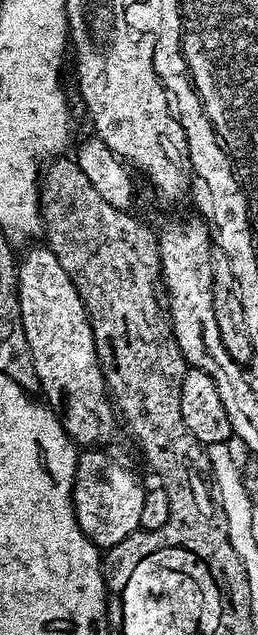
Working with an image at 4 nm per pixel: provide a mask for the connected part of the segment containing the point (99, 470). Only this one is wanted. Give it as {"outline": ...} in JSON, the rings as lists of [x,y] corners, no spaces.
{"outline":[[[85,449],[77,456],[77,468],[73,478],[73,512],[79,521],[79,529],[99,549],[108,549],[119,545],[133,531],[139,528],[139,516],[143,509],[143,497],[147,490],[146,484],[137,480],[137,475],[125,463],[120,463],[105,449]]]}

